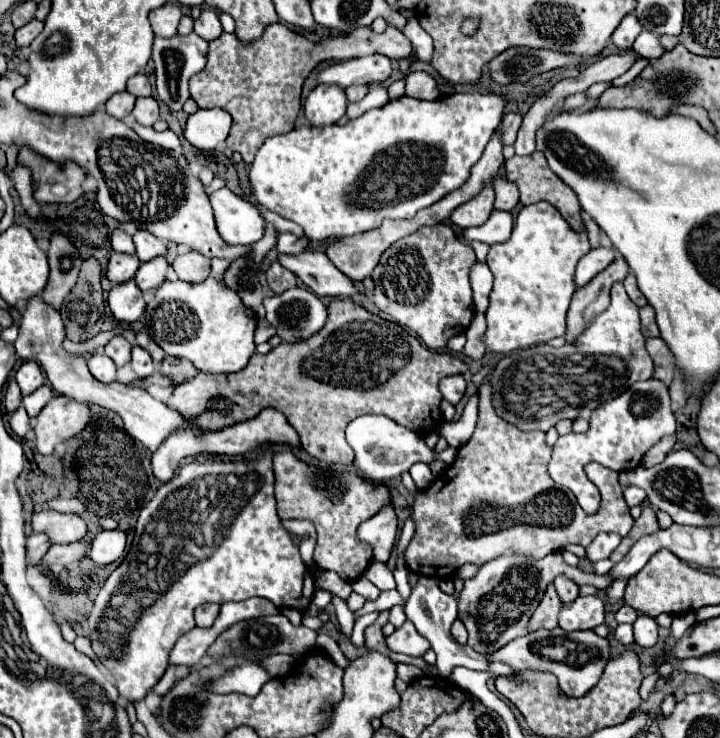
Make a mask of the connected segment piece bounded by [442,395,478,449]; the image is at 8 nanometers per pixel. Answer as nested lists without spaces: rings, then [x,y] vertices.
[[[472,395],[464,409],[462,419],[456,423],[448,423],[448,431],[446,431],[446,427],[442,427],[442,435],[446,437],[448,445],[452,445],[454,449],[464,445],[464,441],[468,441],[472,437],[476,417],[478,417],[478,395]]]

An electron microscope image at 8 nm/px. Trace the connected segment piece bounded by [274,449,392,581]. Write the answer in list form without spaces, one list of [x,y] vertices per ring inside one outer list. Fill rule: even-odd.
[[[292,449],[280,451],[274,457],[276,475],[276,505],[280,517],[306,517],[312,519],[318,531],[318,545],[314,551],[314,563],[320,569],[336,571],[346,581],[358,579],[372,561],[372,547],[360,543],[356,529],[362,521],[374,517],[384,505],[392,503],[390,491],[384,483],[372,483],[362,479],[348,467],[318,467],[300,461]]]

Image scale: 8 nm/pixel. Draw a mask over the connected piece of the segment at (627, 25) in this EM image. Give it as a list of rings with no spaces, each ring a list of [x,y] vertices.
[[[626,15],[622,19],[622,23],[618,25],[618,29],[614,31],[612,43],[620,49],[632,49],[632,43],[640,35],[640,31],[642,31],[642,27],[638,25],[638,19],[634,19],[634,15]]]

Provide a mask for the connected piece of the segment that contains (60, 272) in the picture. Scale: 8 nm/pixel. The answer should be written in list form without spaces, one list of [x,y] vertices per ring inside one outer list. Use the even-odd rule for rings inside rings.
[[[54,233],[50,239],[48,263],[50,263],[50,277],[48,277],[46,289],[42,291],[42,297],[46,303],[50,303],[58,309],[62,299],[76,285],[82,257],[66,235]]]

